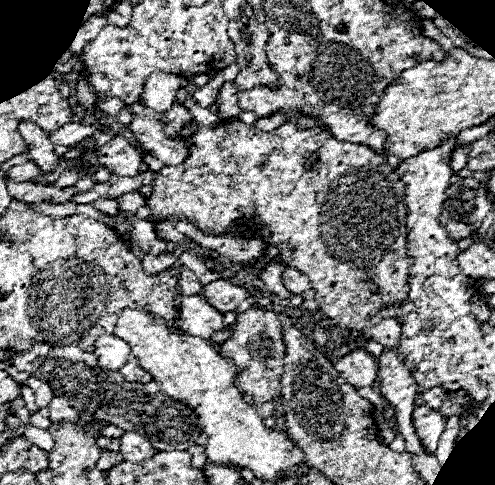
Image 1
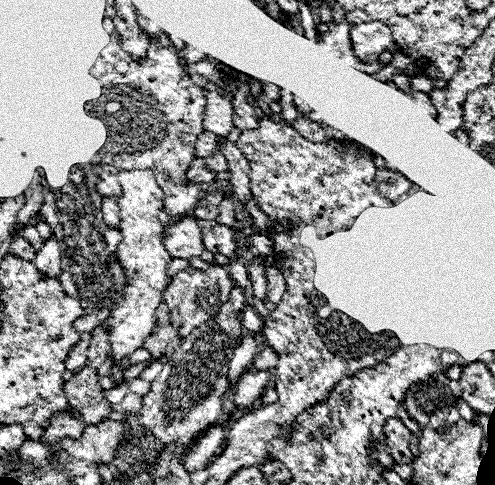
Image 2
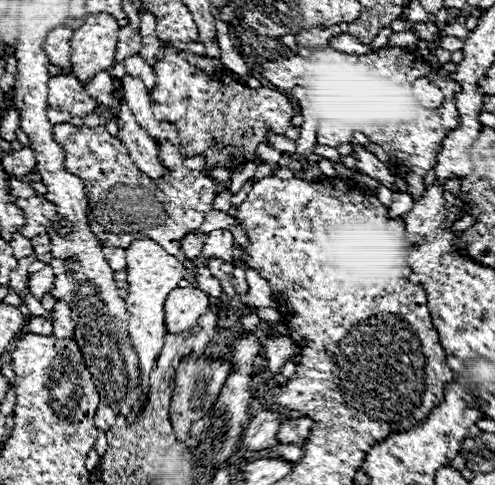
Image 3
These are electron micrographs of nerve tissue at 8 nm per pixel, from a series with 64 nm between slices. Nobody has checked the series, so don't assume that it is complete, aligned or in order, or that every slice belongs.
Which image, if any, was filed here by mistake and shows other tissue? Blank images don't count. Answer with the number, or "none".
none

